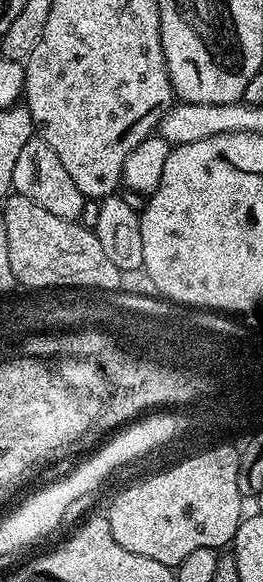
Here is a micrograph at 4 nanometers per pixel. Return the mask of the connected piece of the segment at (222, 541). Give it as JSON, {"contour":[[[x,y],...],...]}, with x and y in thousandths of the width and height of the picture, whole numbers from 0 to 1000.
{"contour":[[[833,759],[757,775],[745,784],[441,849],[399,885],[430,924],[475,945],[506,945],[536,959],[582,959],[582,966],[673,973],[734,945],[848,945],[890,930],[901,904],[932,885],[932,856],[901,835],[909,771]]]}

